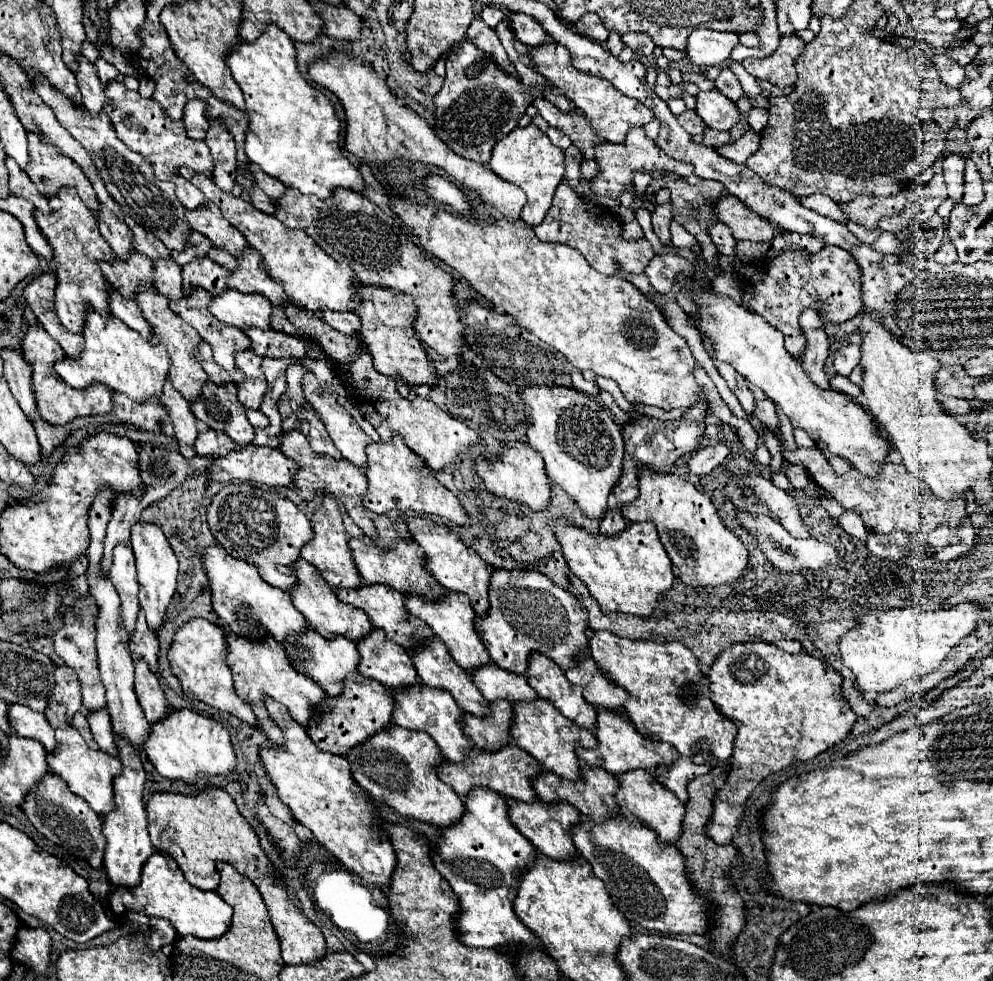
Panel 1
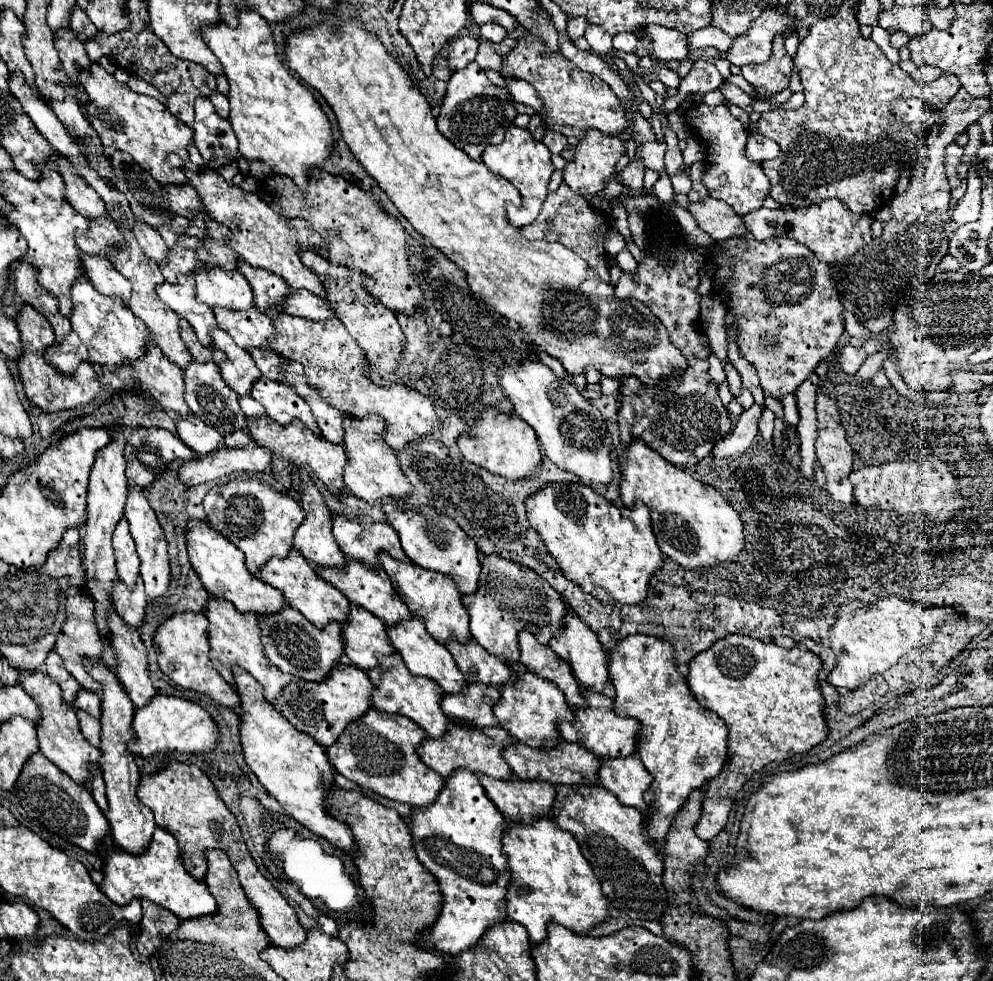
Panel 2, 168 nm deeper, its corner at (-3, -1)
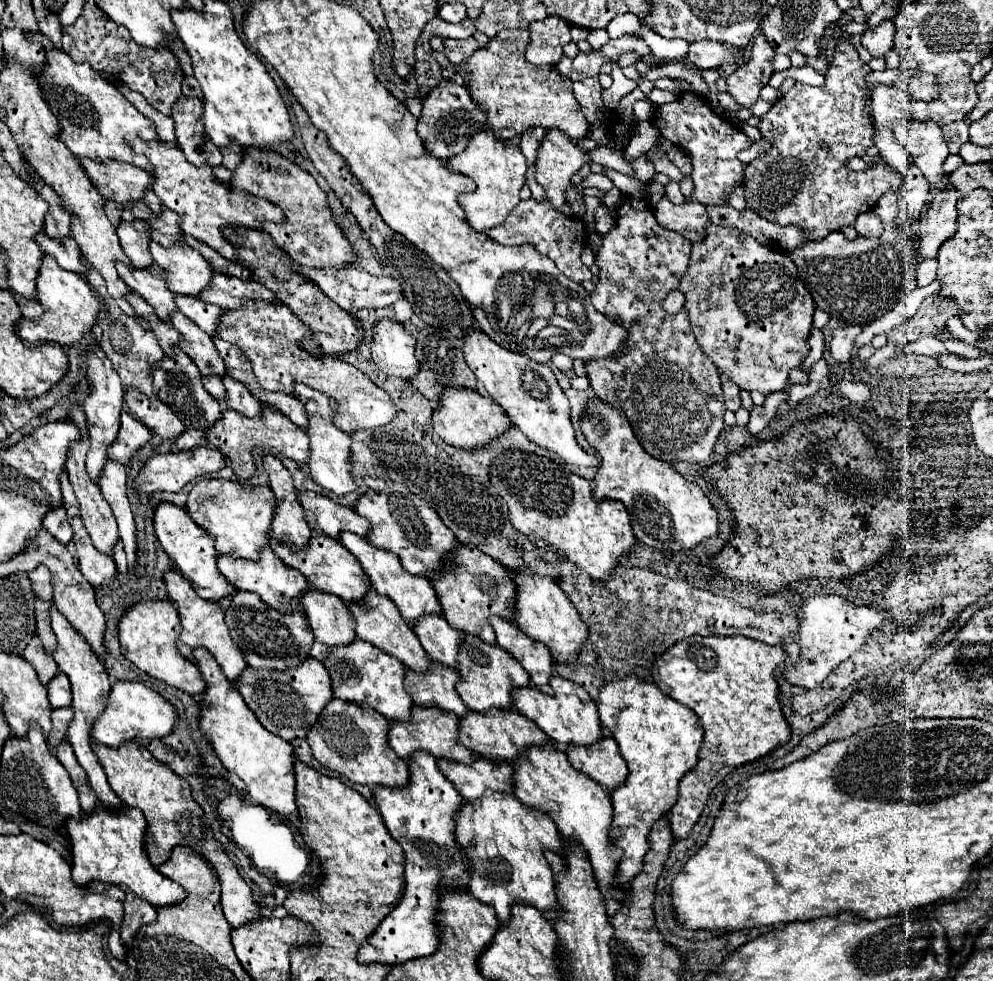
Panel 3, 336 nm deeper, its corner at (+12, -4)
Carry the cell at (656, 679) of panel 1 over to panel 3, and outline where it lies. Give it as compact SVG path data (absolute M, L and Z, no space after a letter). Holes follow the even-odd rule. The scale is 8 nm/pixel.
M635 676L611 682L601 690L599 718L617 740L621 756L627 760L629 768L625 782L609 792L613 804L609 838L623 850L617 884L629 884L643 868L653 822L671 810L677 802L679 780L697 764L703 728L691 708L667 698L653 682L643 682Z

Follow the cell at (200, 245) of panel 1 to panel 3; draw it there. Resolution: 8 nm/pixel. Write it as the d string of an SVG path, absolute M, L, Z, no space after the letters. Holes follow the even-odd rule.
M133 202L133 204L129 204L129 208L123 208L123 220L125 222L135 220L135 218L145 220L149 214L151 214L151 210L143 202Z

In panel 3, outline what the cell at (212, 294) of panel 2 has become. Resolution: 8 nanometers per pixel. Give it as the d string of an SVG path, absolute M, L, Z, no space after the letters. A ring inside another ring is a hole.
M149 240L149 252L155 264L165 270L167 286L175 294L199 296L213 278L213 268L205 258L183 242L175 242L165 248L155 240Z

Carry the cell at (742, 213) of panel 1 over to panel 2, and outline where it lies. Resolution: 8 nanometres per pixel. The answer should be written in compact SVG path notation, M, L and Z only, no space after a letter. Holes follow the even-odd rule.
M708 197L704 201L690 203L690 213L714 241L744 237L748 233L748 229L744 229L744 221L740 221L740 215L734 213L724 201Z

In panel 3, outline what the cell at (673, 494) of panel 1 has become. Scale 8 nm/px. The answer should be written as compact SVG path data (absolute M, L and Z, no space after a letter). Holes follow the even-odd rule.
M589 398L587 400L587 408L581 414L581 432L585 436L585 440L589 442L591 448L597 450L597 454L601 456L601 464L599 470L593 478L593 498L595 500L619 500L625 504L629 516L631 516L631 526L635 536L645 542L647 546L653 546L657 550L687 550L693 548L695 544L713 538L719 534L719 520L717 520L717 512L713 510L709 498L703 494L703 490L685 480L671 464L653 458L651 454L647 454L643 450L643 446L639 444L639 440L633 434L633 428L627 420L627 416L619 410L613 408L611 404L605 404L599 398Z

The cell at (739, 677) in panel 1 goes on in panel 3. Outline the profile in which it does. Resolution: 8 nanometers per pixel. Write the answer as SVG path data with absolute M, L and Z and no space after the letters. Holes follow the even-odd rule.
M689 636L665 650L653 664L653 682L663 694L689 706L703 724L703 744L697 766L679 782L679 800L669 812L675 838L687 838L699 820L705 802L719 782L723 770L753 762L791 736L781 714L779 688L773 670L785 662L787 654L779 646L755 642L745 636Z

